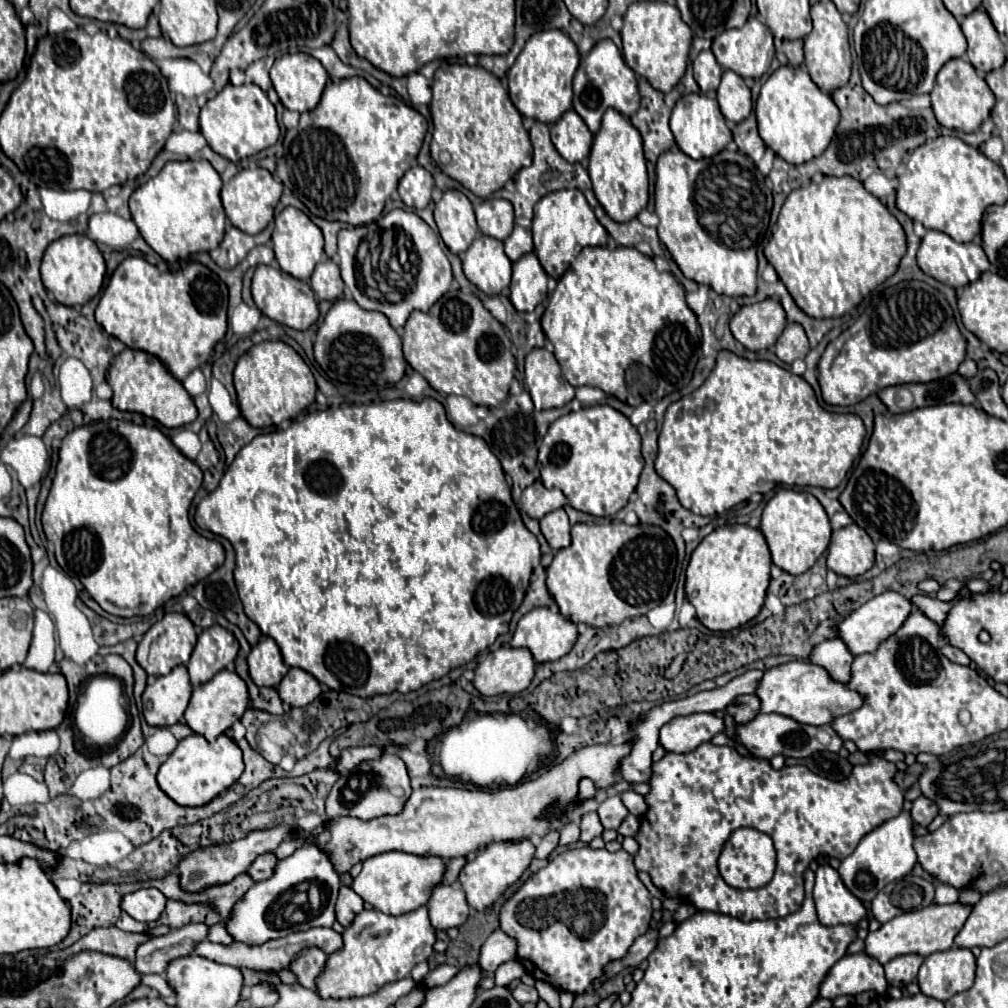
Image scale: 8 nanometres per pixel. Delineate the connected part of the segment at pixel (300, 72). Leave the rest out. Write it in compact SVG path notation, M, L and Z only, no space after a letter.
M288 53L274 61L270 77L282 105L290 111L304 113L320 103L328 73L318 59L306 53Z

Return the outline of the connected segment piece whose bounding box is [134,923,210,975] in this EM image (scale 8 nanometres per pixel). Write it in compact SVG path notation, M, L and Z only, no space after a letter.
M188 923L180 929L170 931L164 937L154 937L138 947L134 967L144 975L146 973L164 975L170 961L190 955L196 943L208 939L208 931L210 927L206 923Z

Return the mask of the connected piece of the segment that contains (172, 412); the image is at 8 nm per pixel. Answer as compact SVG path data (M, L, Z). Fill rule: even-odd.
M124 349L114 357L108 377L108 385L112 387L112 405L120 411L142 413L146 417L154 417L164 427L182 427L196 419L198 411L192 397L186 393L180 381L176 381L166 367L152 355L136 349Z

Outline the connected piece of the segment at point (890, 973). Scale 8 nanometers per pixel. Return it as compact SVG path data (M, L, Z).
M900 955L884 965L886 979L894 987L906 987L910 981L916 979L920 965L924 963L922 955Z

